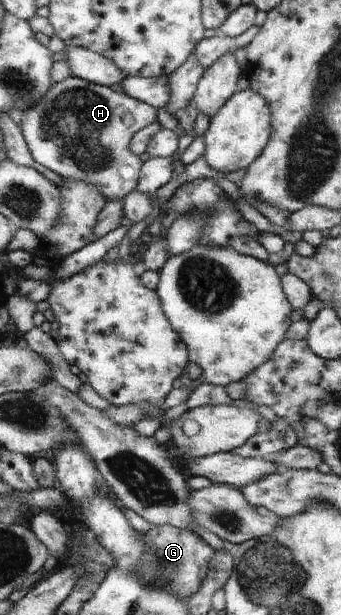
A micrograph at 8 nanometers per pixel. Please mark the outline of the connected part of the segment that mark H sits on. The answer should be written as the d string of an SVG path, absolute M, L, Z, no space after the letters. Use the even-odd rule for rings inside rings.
M71 75L62 82L54 83L39 104L23 113L21 130L36 162L64 179L94 184L107 197L108 203L124 200L137 190L143 163L131 150L131 143L140 130L157 121L158 111L154 106L135 100L124 92L114 92L109 86L93 84Z

